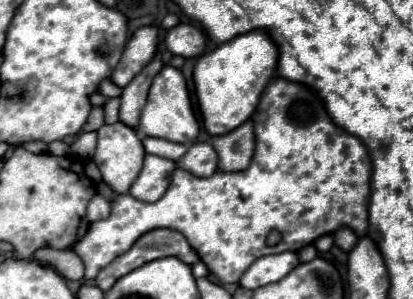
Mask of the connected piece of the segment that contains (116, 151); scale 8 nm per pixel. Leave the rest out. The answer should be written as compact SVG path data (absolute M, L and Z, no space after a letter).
M120 121L98 129L98 143L92 159L98 165L104 183L112 187L112 191L120 195L130 191L138 171L142 169L144 155L138 135Z

